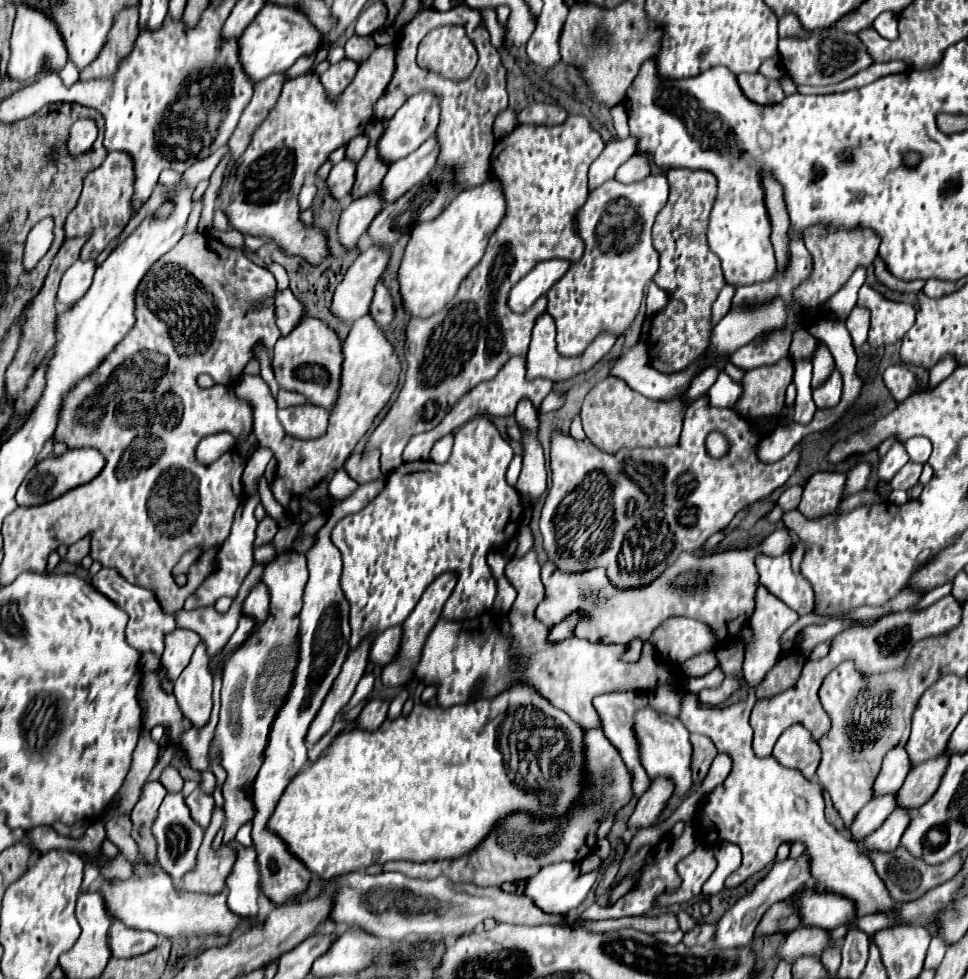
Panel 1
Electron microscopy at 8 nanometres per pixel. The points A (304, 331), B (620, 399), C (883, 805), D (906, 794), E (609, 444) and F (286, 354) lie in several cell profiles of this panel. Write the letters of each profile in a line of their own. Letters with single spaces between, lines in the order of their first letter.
A F
B E
C
D

